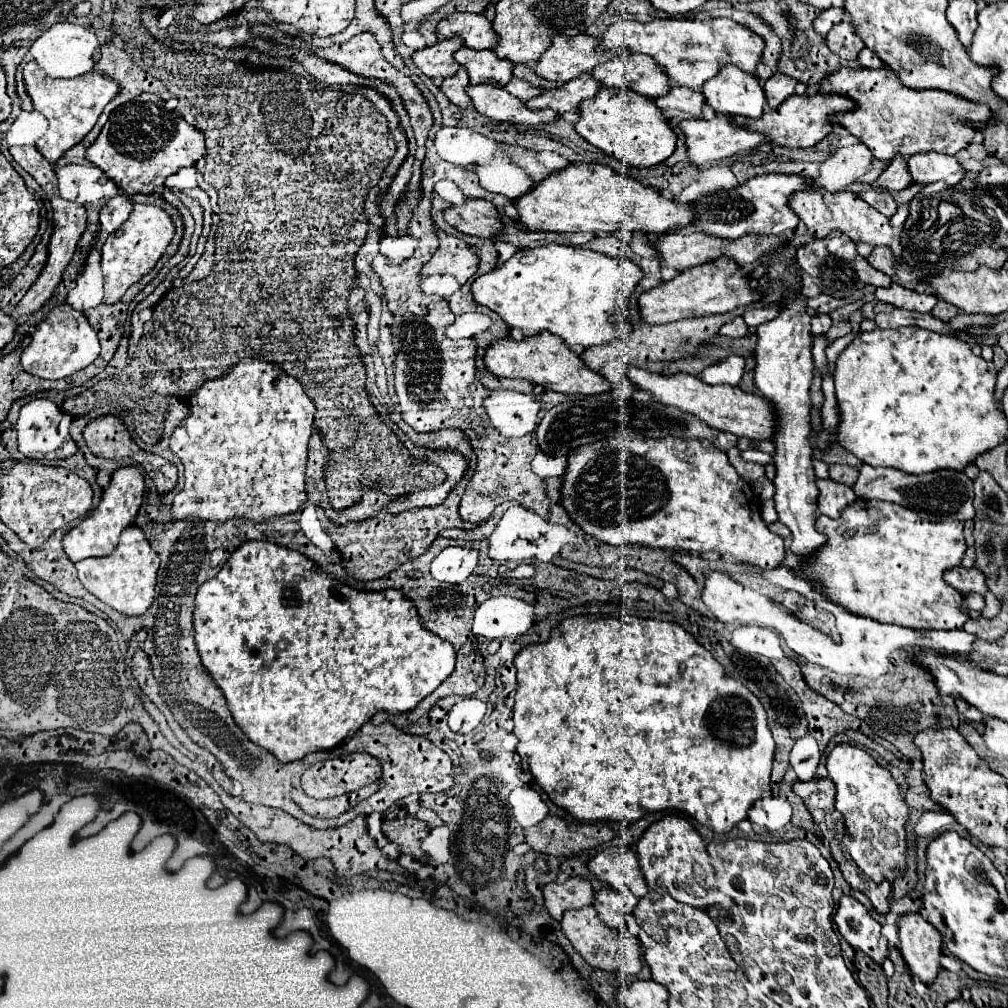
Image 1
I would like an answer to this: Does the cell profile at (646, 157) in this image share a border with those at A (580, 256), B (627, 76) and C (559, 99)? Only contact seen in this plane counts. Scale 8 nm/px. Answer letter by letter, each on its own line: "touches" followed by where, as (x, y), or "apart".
A: apart
B: touches (630, 88)
C: touches (587, 98)

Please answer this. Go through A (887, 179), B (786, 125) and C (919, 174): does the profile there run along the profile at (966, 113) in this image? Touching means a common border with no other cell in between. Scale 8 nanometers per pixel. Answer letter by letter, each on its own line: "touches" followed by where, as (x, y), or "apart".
A: touches (896, 155)
B: touches (844, 96)
C: touches (930, 151)

